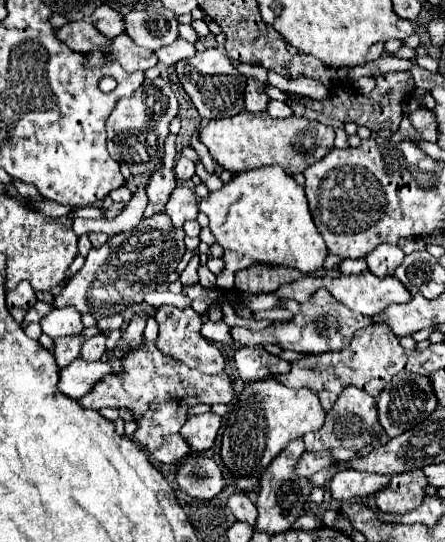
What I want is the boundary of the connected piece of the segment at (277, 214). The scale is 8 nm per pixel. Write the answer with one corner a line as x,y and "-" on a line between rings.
277,165
235,173
219,191
199,201
199,211
209,217
209,229
225,249
225,269
217,275
217,287
233,287
233,275
253,263
285,265
303,273
323,267
327,245
311,219
305,189

